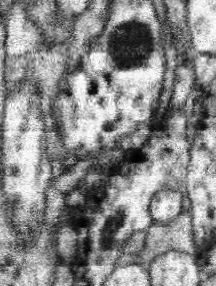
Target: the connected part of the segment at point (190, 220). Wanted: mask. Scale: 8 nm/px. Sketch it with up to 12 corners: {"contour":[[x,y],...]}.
{"contour":[[191,208],[172,222],[153,223],[136,264],[171,249],[195,251]]}

